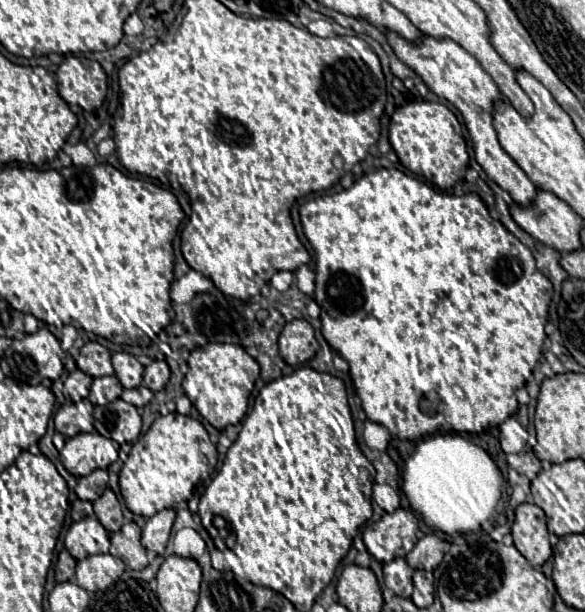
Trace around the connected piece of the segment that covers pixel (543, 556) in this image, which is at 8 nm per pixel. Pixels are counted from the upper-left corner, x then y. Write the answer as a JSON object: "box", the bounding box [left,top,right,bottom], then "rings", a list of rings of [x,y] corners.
{"box":[512,503,552,567],"rings":[[[532,503],[518,505],[516,519],[512,525],[512,537],[516,549],[530,561],[530,565],[542,567],[552,557],[546,515],[538,505]]]}

